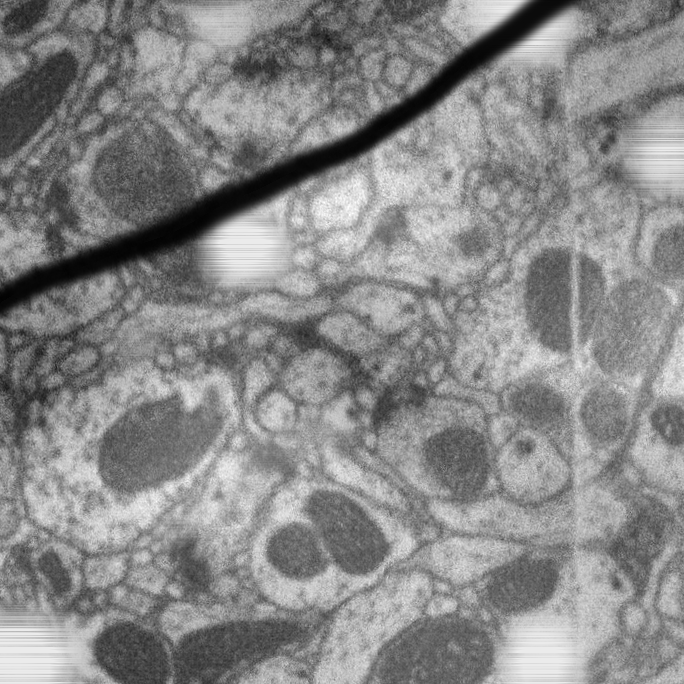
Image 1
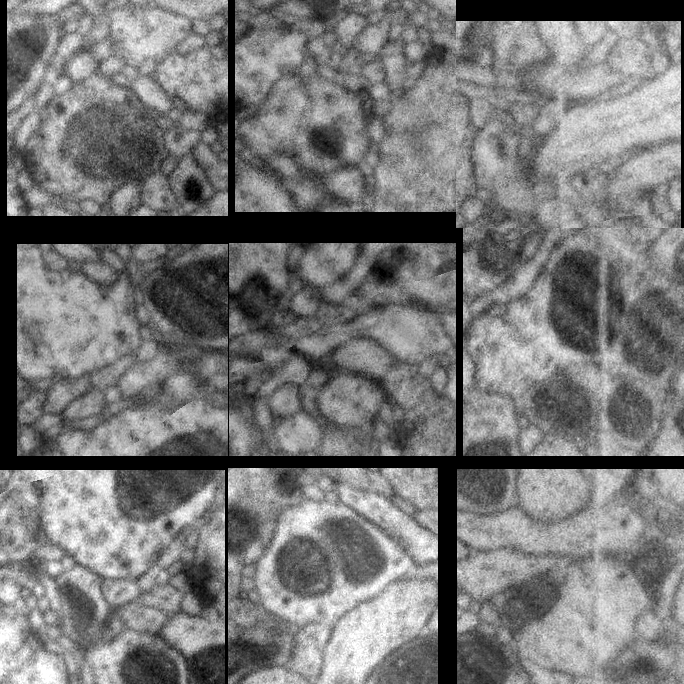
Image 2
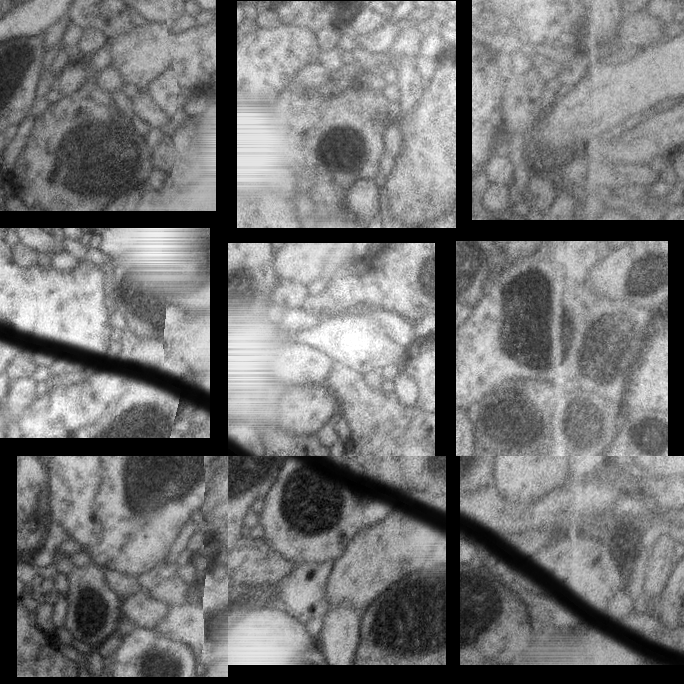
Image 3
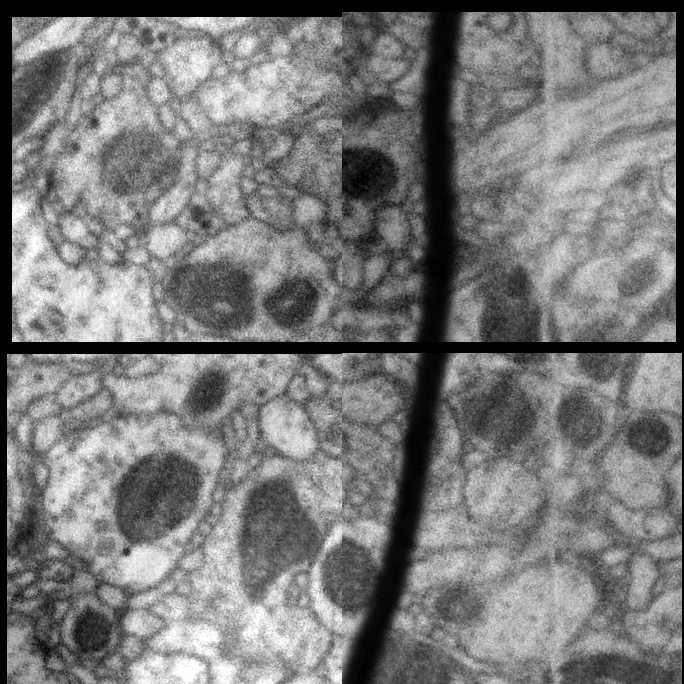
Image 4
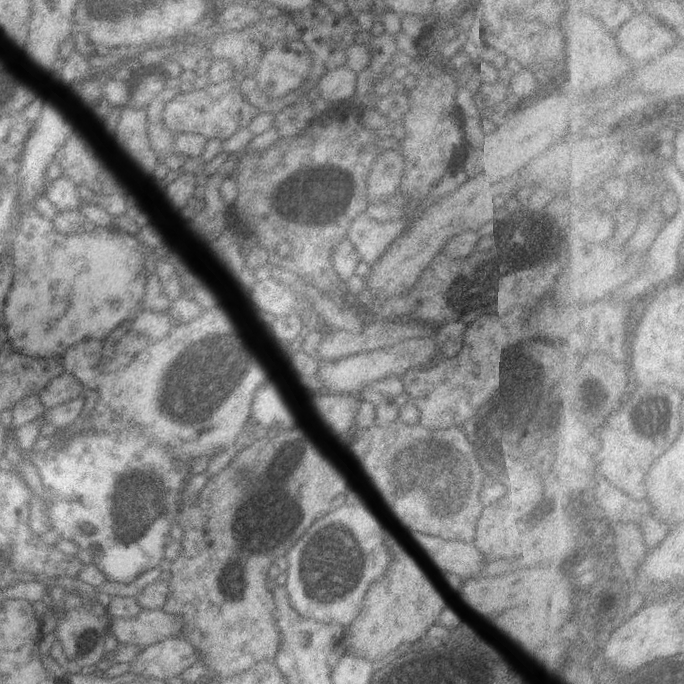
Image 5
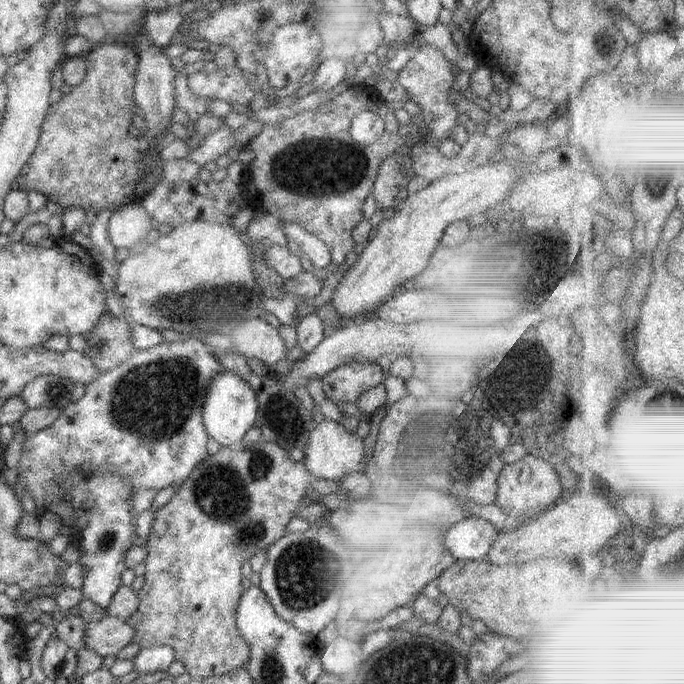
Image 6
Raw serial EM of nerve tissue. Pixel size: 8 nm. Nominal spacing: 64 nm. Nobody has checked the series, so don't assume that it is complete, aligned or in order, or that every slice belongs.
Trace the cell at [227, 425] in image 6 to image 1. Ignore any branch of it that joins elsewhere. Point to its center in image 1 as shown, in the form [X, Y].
[277, 413]

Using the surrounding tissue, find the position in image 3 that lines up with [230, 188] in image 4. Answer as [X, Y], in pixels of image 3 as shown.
[188, 146]

